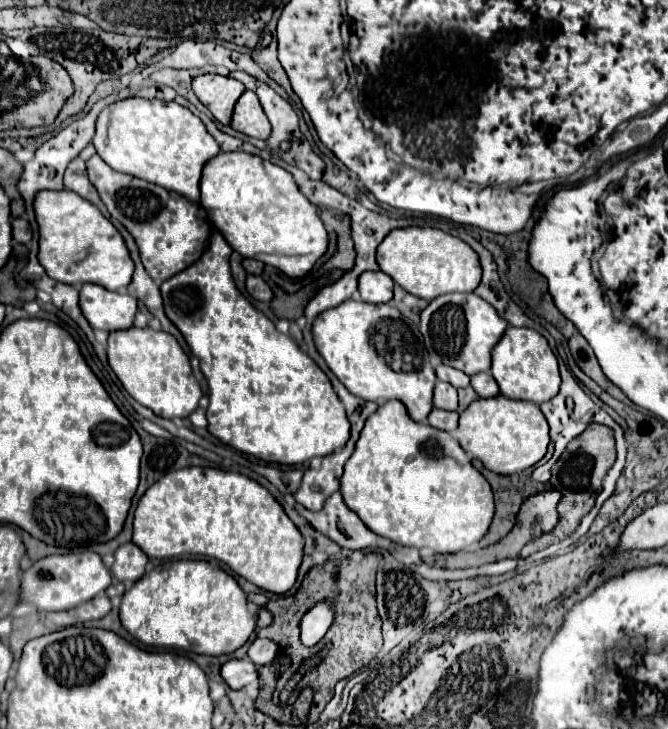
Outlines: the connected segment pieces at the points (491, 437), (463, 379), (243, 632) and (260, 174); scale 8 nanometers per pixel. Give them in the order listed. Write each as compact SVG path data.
M502 394L494 398L478 398L464 412L460 412L460 422L454 438L458 440L462 450L468 452L472 458L478 458L484 468L504 476L518 474L534 466L538 460L544 458L550 444L548 422L538 404L510 400Z
M440 364L440 366L436 366L434 370L436 370L436 378L438 378L438 380L450 382L454 388L466 388L466 386L470 384L470 378L468 378L464 372L456 370L456 368L450 368L450 366Z
M166 560L164 564L146 572L132 584L128 592L124 592L120 602L120 622L136 640L148 646L176 648L208 656L220 656L238 650L256 628L256 618L246 606L246 594L242 588L218 564L208 560Z
M220 152L212 160L208 160L200 178L200 204L206 210L210 222L220 230L220 234L234 250L238 250L244 258L272 264L280 268L286 276L304 276L328 248L328 232L318 218L316 206L300 194L290 172L262 160L260 156L246 152Z

